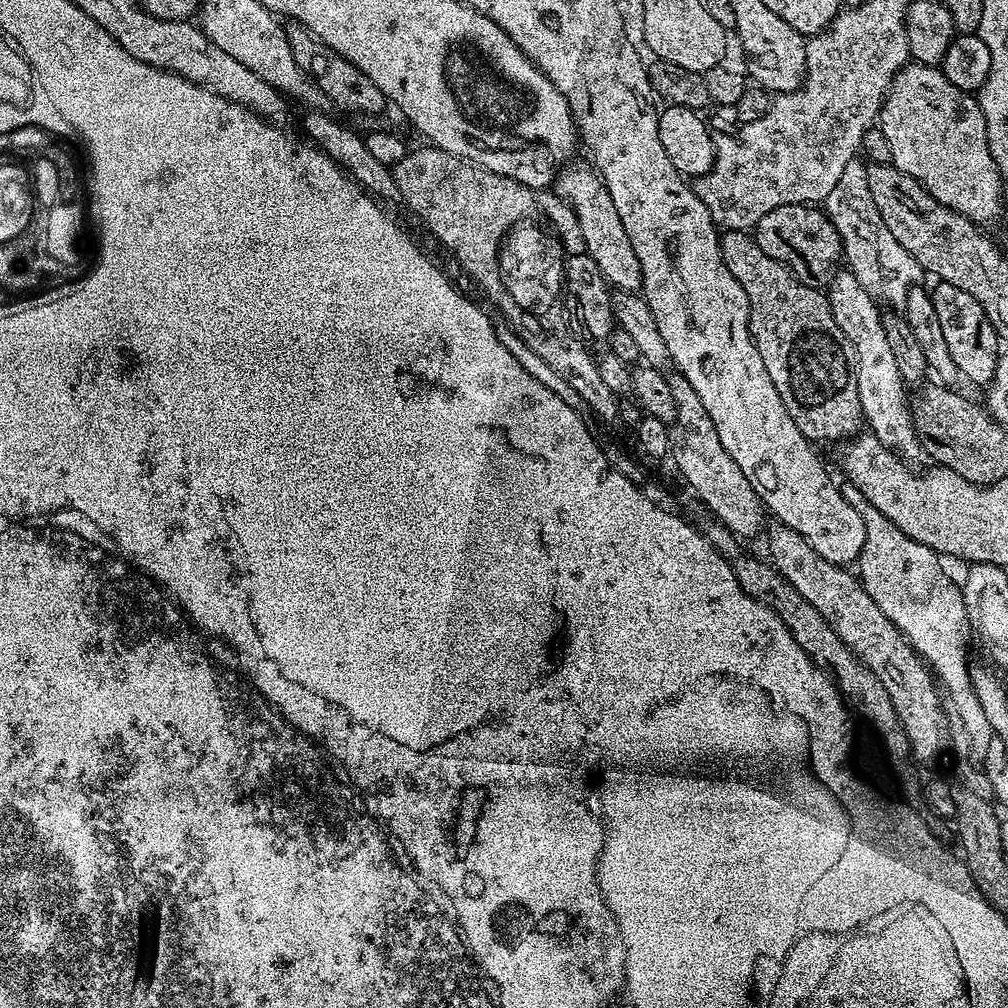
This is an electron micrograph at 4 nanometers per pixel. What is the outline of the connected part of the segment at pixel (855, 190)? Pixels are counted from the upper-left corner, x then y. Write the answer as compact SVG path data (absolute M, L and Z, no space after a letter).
M857 158L846 162L846 170L842 170L834 190L830 190L828 197L823 200L822 208L828 213L838 230L843 259L846 264L848 260L847 267L858 278L858 282L862 282L864 289L877 302L883 301L885 305L888 303L887 307L892 310L903 309L908 293L912 291L914 286L921 283L922 269L910 253L902 250L902 246L898 246L898 238L894 238L894 234L890 234L890 230L886 230L886 222L882 222L882 214L878 214L878 206L874 206L874 197L870 195L868 164L863 159Z

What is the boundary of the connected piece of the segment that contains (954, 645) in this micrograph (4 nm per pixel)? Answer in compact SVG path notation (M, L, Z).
M855 488L852 496L856 496L856 500L852 500L850 506L854 506L854 510L858 510L863 517L864 508L868 508L868 512L872 512L872 520L876 520L876 532L866 532L866 536L872 536L872 556L860 556L858 561L860 583L870 598L878 602L878 610L882 610L882 614L898 626L912 648L932 669L947 699L948 696L952 699L950 708L963 719L973 753L987 753L994 737L971 684L972 673L968 664L970 629L961 589L956 584L952 585L951 578L944 573L938 553L902 534L894 522L887 520L882 513L874 510L874 506L870 506L870 502L866 502L862 490Z

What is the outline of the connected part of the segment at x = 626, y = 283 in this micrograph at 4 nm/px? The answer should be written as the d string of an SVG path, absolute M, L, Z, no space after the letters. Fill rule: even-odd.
M591 163L580 164L577 168L565 167L554 181L554 190L578 214L578 227L582 229L584 251L594 262L598 262L598 270L602 270L609 285L621 292L639 293L644 279L642 266L638 266L638 254L634 254L634 246L630 246L630 238L622 226L622 218L618 218L618 209L606 190L600 173Z

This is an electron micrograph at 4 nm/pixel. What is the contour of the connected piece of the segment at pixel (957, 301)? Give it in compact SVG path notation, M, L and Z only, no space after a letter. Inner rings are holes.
M943 282L935 285L930 295L934 302L934 310L938 314L938 323L942 325L942 335L946 337L946 347L950 349L950 358L954 358L954 366L958 366L961 377L972 384L987 386L991 384L1002 345L994 326L990 326L990 318L978 301L966 294L966 290L958 290L958 286L950 286Z

